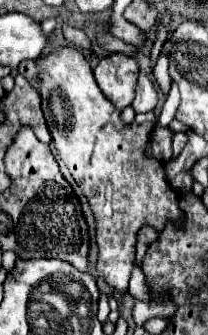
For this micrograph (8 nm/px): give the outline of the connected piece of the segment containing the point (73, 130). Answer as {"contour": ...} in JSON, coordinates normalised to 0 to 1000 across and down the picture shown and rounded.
{"contour":[[[303,143],[293,155],[197,167],[178,179],[101,185],[91,221],[120,221],[120,233],[139,233],[139,245],[159,245],[159,257],[178,257],[178,269],[197,275],[207,334],[255,412],[255,436],[293,478],[322,490],[351,537],[389,555],[399,585],[418,591],[438,633],[457,639],[457,716],[476,740],[466,818],[505,830],[505,842],[563,872],[601,872],[644,794],[659,693],[688,675],[726,675],[774,693],[813,663],[889,663],[889,639],[861,621],[861,579],[813,555],[784,490],[755,472],[716,472],[697,460],[736,364],[601,370],[582,358],[582,328],[476,269],[428,185],[370,143]]]}

